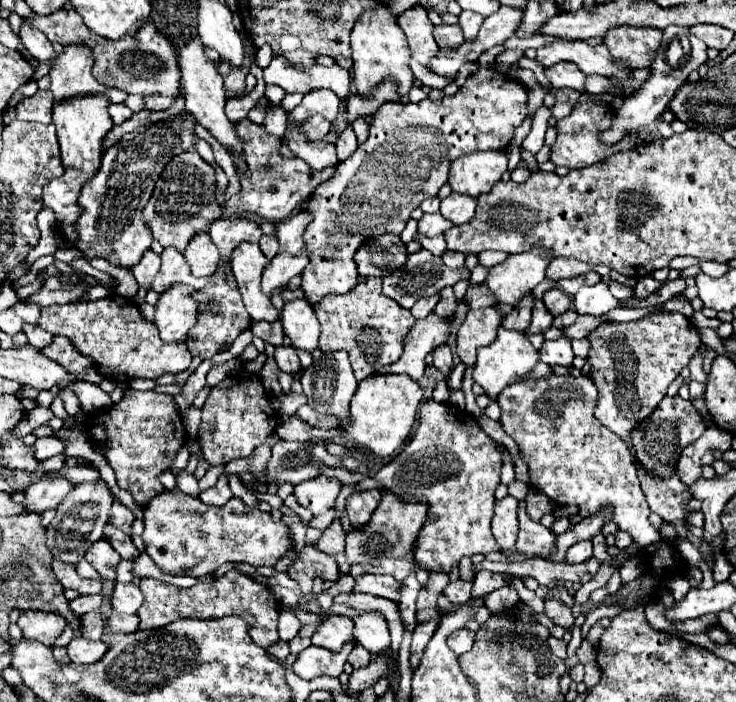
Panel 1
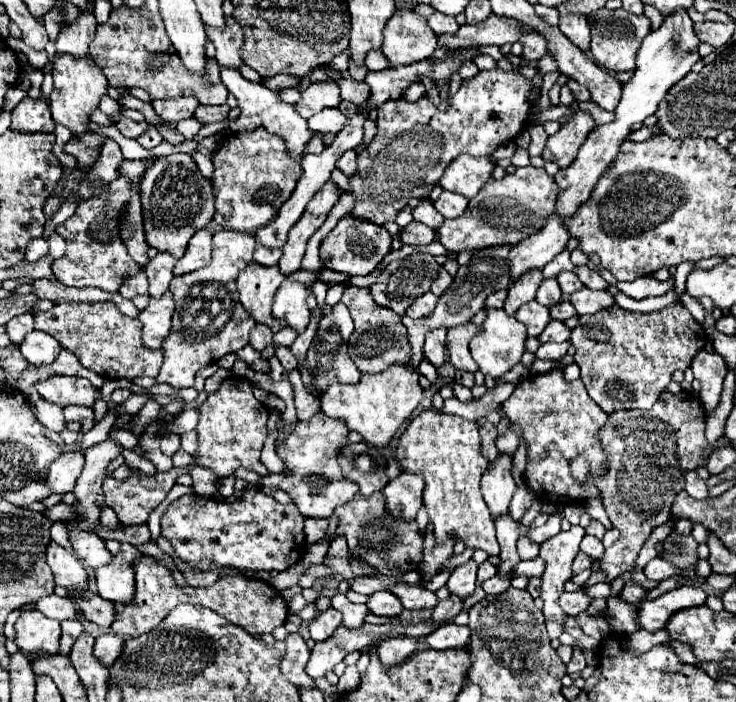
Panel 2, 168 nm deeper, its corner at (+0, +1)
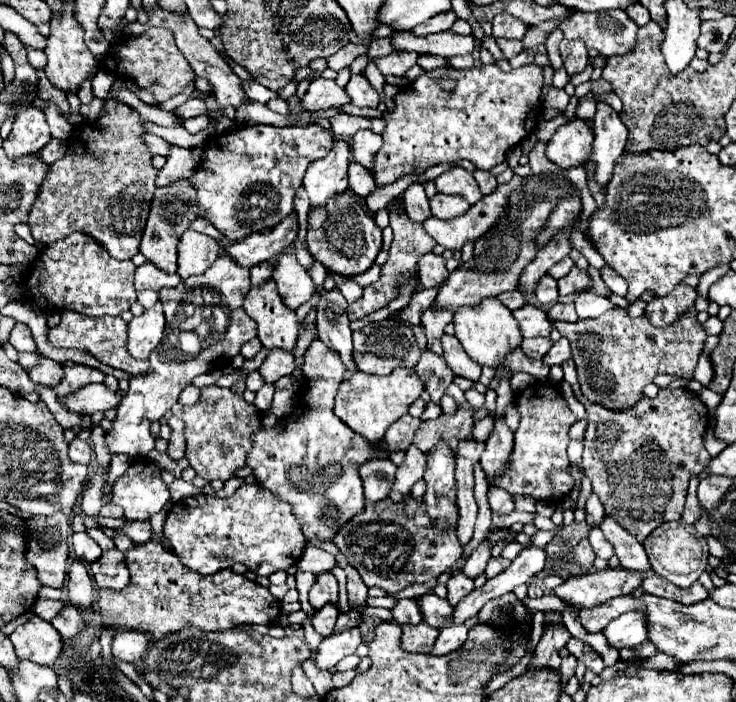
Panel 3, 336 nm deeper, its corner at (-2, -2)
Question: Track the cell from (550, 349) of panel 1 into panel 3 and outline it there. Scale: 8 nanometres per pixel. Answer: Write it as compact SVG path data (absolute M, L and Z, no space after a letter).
M561 338L559 342L555 342L551 346L551 350L543 356L543 362L553 366L553 364L563 364L571 358L571 348L569 348L569 342L565 338Z

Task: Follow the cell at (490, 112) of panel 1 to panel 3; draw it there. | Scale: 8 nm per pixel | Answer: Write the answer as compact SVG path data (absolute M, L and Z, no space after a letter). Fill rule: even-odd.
M497 64L473 66L469 70L447 66L435 72L421 72L417 80L395 96L395 110L383 114L387 128L373 170L377 186L451 160L471 160L477 168L491 170L505 160L509 148L519 144L535 128L541 88L543 68L535 64L513 72L503 72ZM439 76L455 78L455 92L441 90L437 84Z

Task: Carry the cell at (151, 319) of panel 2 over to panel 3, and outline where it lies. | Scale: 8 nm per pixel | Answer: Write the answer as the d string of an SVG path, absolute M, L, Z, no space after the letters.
M161 302L153 308L145 310L139 318L133 318L129 324L129 338L127 338L127 352L133 358L147 360L151 350L159 344L165 330L165 316Z

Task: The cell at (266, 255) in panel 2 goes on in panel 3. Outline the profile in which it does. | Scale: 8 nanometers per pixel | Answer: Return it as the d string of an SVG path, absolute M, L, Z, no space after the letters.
M263 262L263 264L257 264L255 268L251 268L251 286L263 286L267 280L271 280L271 274L273 274L273 264L269 262Z

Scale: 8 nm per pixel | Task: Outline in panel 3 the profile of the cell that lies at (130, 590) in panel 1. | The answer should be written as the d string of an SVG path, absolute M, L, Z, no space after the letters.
M113 548L107 550L91 564L91 576L97 582L99 588L111 588L111 590L121 590L129 584L129 570L123 562L123 552Z

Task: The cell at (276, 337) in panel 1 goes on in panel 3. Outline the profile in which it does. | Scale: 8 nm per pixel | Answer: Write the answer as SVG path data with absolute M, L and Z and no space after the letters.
M253 338L253 340L249 340L247 344L243 344L243 348L241 348L241 354L243 354L243 358L245 360L253 360L255 356L257 356L257 352L261 350L261 342L257 340L257 338Z

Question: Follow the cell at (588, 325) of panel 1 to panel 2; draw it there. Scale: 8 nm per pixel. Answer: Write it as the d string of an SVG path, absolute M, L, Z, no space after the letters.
M551 321L545 331L539 335L539 341L545 343L545 341L569 341L571 337L571 329L561 323L561 321Z

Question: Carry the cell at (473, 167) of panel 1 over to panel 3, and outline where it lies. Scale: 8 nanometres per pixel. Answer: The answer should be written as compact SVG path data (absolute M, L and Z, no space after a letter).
M455 166L443 172L439 178L435 178L435 186L437 186L437 192L463 196L469 204L475 204L481 198L481 192L473 174L461 166Z

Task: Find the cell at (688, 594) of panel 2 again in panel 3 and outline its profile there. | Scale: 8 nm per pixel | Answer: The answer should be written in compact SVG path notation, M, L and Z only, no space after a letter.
M627 612L627 614L615 618L613 622L609 622L609 626L603 630L603 634L611 648L617 648L617 650L633 648L647 640L645 614L643 612Z

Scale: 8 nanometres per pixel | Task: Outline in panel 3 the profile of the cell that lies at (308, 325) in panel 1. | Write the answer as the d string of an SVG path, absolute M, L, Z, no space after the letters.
M281 252L277 256L273 280L279 288L283 302L293 310L297 310L303 302L307 302L315 292L315 284L311 276L291 252Z

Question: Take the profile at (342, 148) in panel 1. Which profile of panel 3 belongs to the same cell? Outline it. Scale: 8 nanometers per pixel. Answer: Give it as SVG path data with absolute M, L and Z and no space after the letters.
M353 162L351 166L349 166L349 188L353 188L355 192L357 192L357 196L369 196L377 186L375 186L375 180L373 180L373 174L367 170L367 168L363 168L361 164L357 164L357 162Z

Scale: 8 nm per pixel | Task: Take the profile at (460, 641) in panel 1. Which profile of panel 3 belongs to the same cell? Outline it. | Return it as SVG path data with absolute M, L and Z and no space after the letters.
M463 624L445 626L445 628L441 628L441 634L433 646L433 654L443 656L449 652L455 652L465 644L465 640L467 640L467 626L463 626Z

